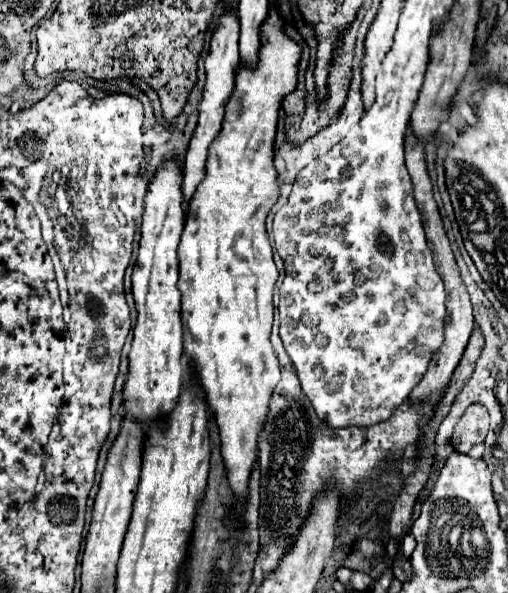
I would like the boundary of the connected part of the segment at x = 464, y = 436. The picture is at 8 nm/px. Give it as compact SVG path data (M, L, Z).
M473 404L471 408L467 408L467 412L463 414L463 418L459 420L459 424L455 426L453 432L453 448L457 452L469 454L469 450L475 444L485 442L489 432L489 414L481 404Z

